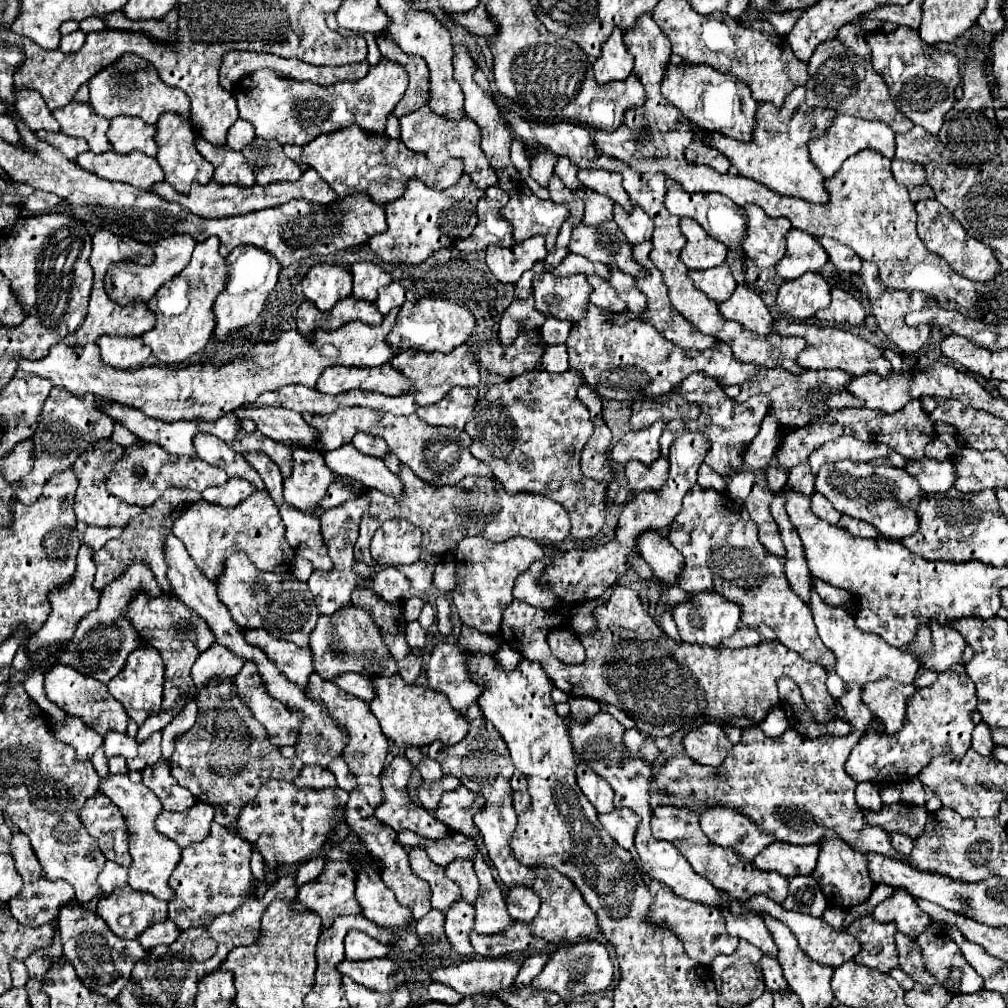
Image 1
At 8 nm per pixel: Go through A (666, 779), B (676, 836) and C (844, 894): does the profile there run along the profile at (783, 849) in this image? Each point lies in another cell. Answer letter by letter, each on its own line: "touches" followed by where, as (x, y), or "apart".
A: touches (795, 844)
B: touches (769, 870)
C: touches (816, 863)

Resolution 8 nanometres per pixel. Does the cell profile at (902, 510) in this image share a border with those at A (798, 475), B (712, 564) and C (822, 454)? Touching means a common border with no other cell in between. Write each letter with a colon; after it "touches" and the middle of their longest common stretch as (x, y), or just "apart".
A: touches (813, 483)
B: apart
C: touches (847, 460)

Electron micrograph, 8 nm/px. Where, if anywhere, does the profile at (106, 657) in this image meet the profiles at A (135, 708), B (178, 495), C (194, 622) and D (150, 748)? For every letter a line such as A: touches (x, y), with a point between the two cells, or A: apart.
A: touches (124, 664)
B: touches (129, 567)
C: touches (128, 605)
D: apart

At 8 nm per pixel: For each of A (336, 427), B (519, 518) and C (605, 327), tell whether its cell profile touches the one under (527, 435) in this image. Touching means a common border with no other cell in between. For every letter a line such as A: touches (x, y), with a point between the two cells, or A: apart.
A: touches (474, 456)
B: touches (537, 494)
C: touches (579, 372)

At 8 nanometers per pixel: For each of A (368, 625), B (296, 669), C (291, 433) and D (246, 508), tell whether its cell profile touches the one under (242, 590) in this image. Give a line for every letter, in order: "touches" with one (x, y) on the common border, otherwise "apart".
A: touches (312, 631)
B: touches (275, 636)
C: apart
D: touches (250, 561)

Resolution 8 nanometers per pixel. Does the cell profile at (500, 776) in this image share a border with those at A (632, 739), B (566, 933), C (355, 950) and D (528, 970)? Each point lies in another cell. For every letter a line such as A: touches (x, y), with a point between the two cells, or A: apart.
A: apart
B: touches (534, 878)
C: apart
D: apart

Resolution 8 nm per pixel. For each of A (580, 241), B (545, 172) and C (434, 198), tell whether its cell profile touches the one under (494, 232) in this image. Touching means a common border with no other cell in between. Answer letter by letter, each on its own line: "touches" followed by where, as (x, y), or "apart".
A: apart
B: apart
C: touches (476, 222)

